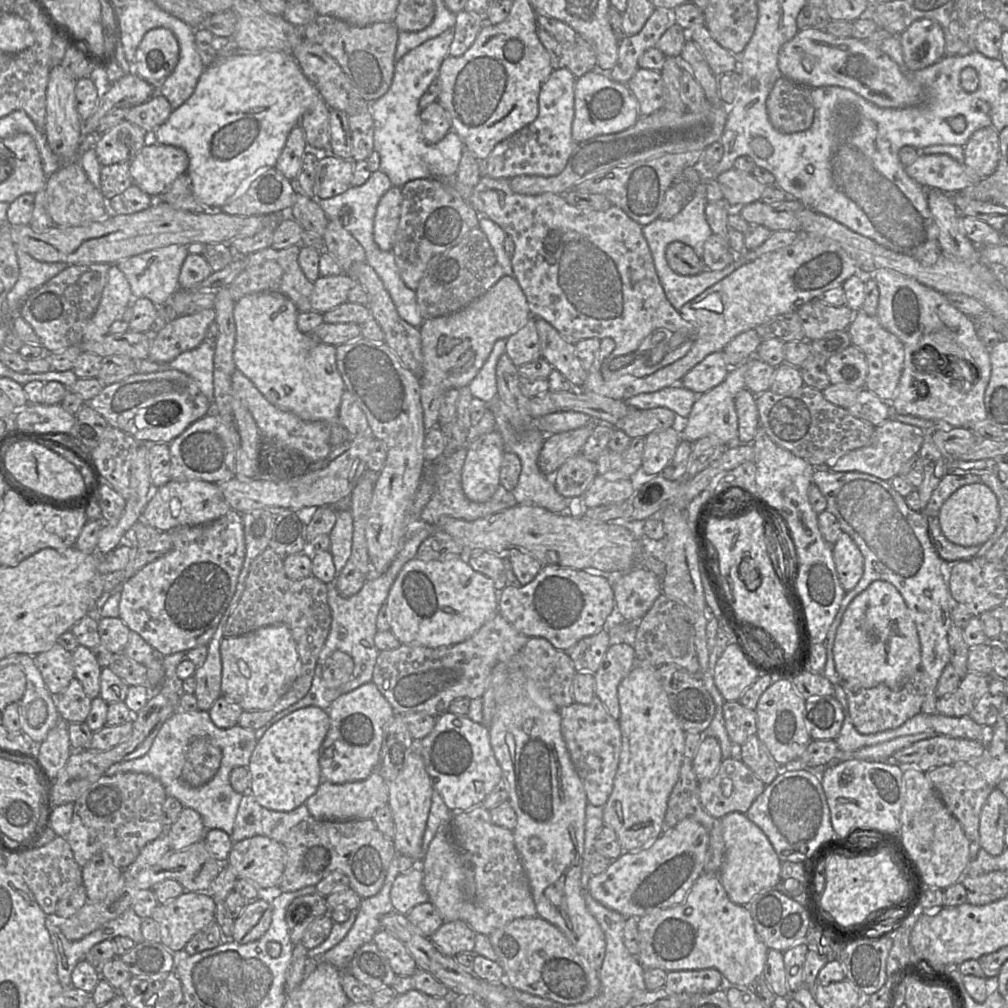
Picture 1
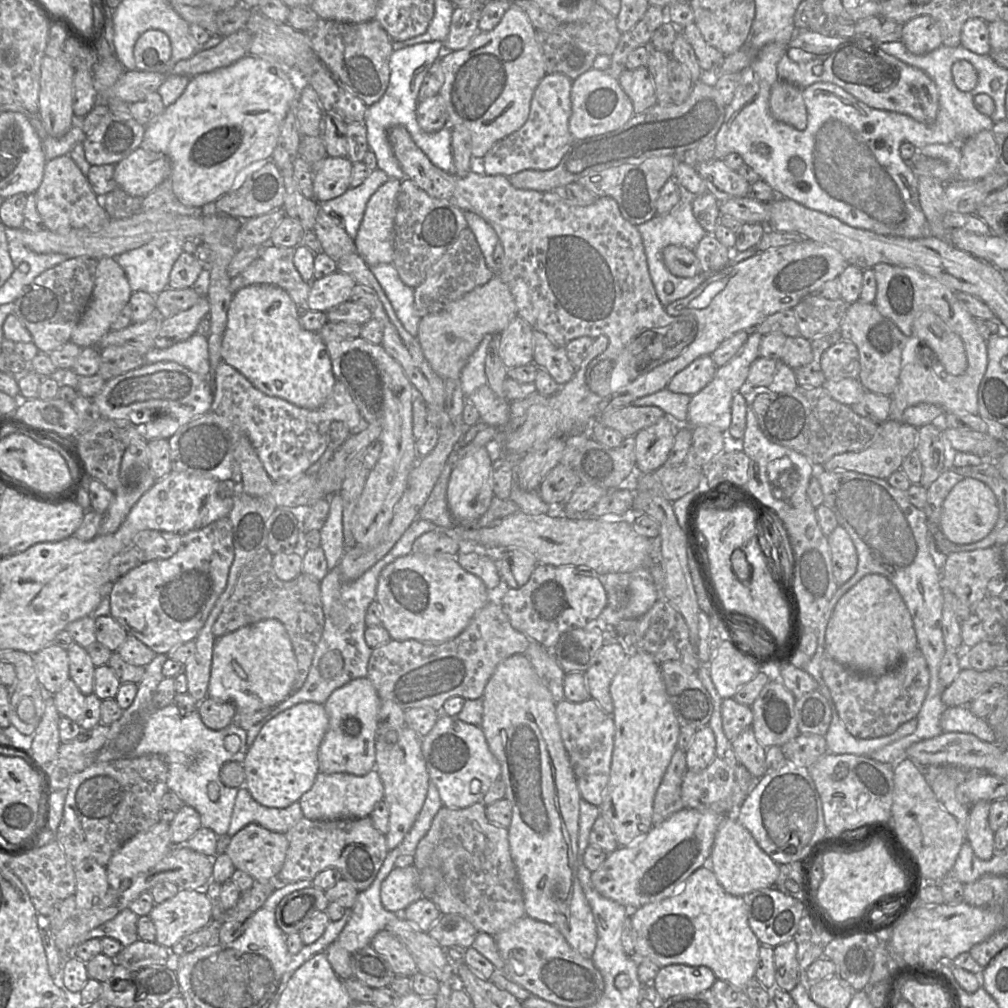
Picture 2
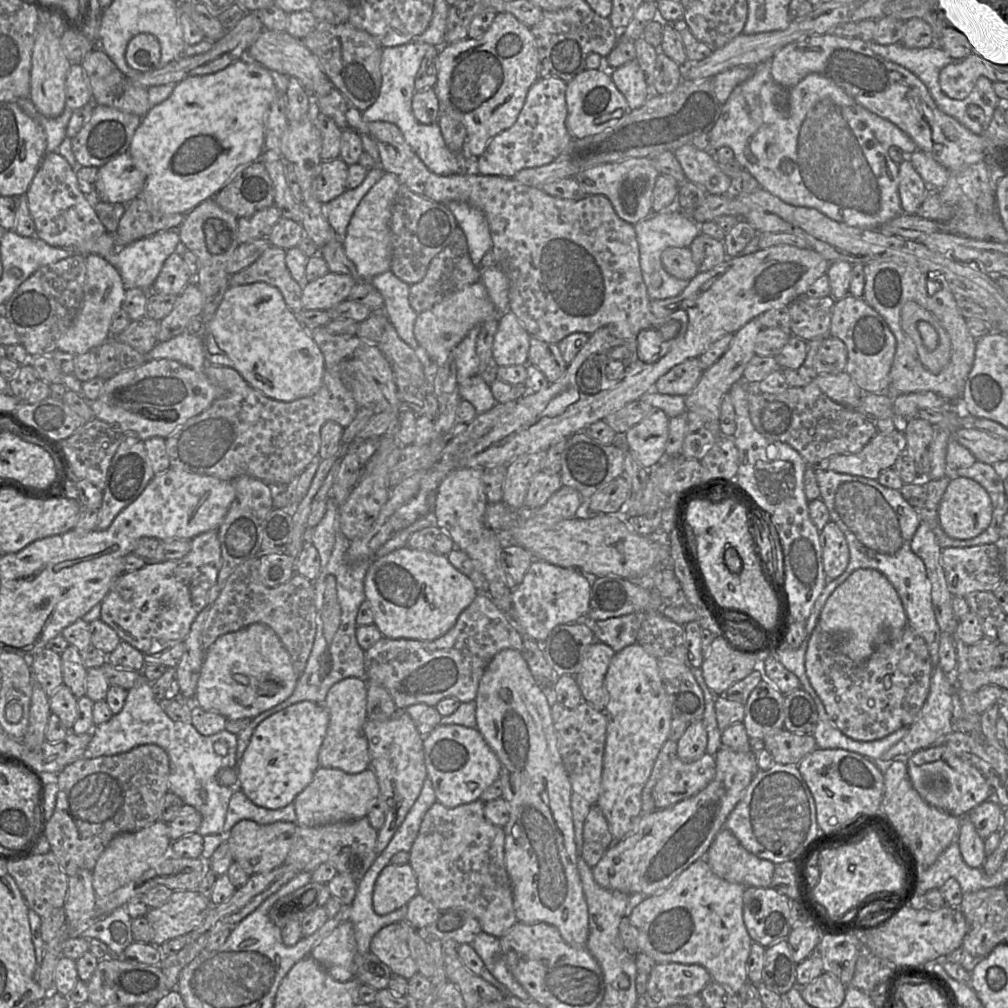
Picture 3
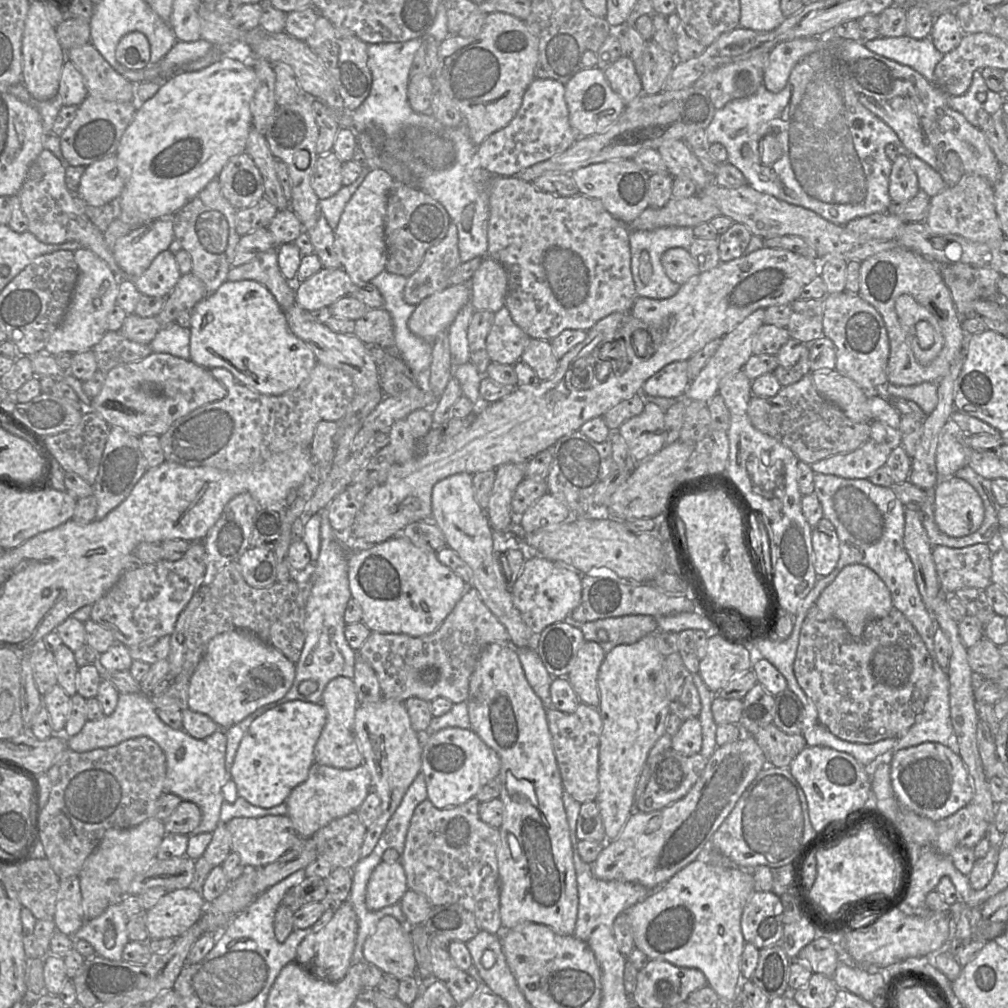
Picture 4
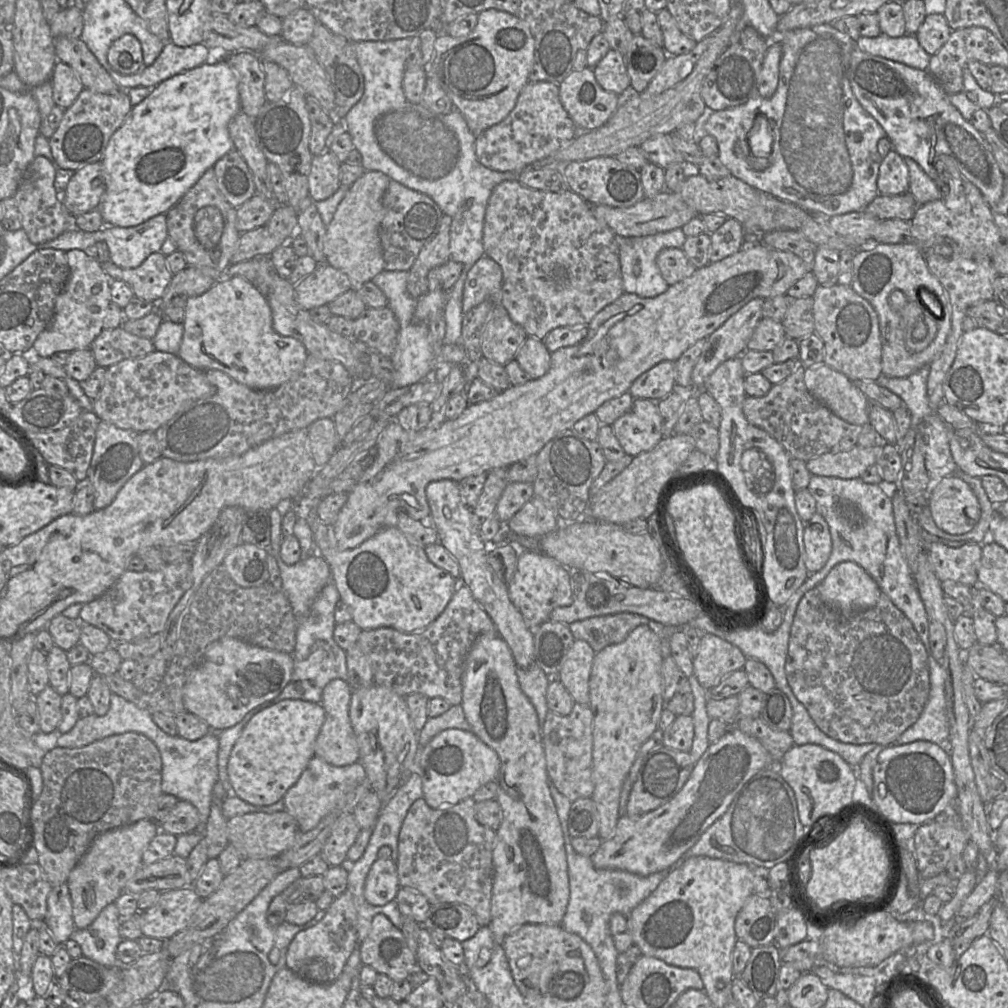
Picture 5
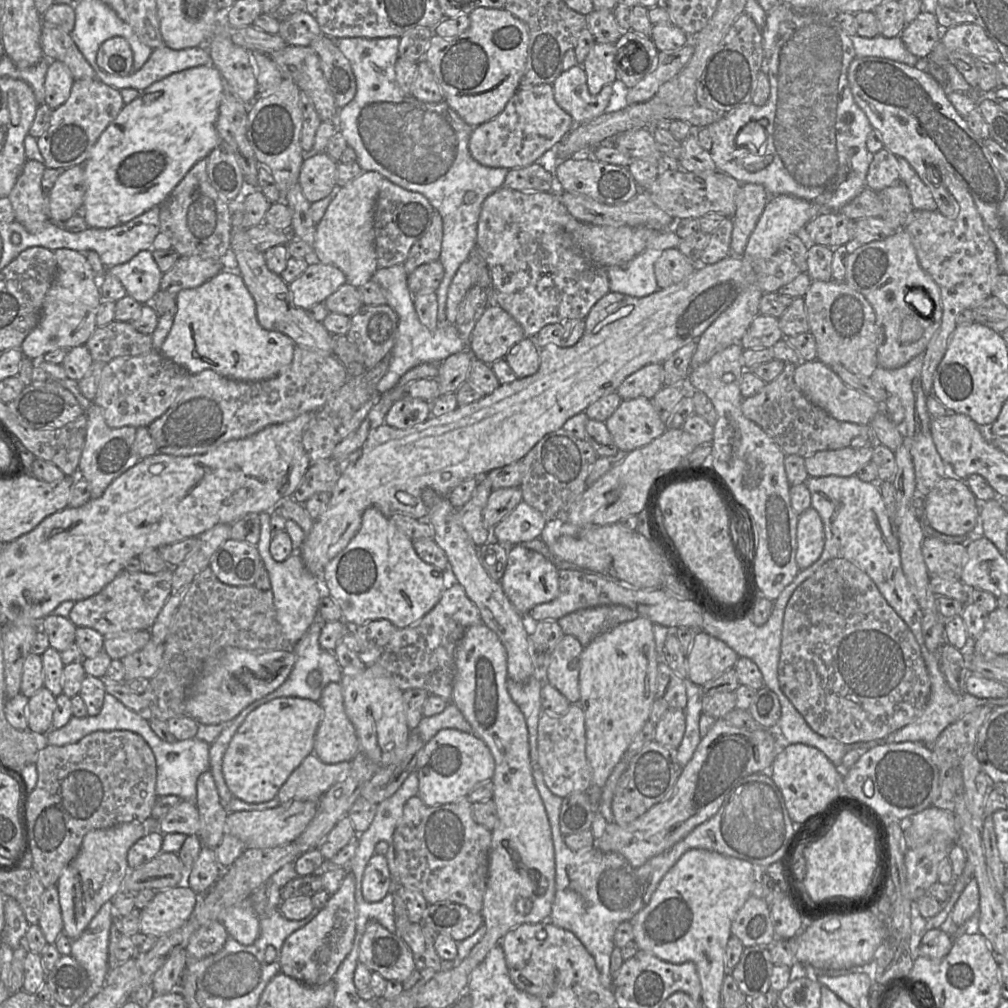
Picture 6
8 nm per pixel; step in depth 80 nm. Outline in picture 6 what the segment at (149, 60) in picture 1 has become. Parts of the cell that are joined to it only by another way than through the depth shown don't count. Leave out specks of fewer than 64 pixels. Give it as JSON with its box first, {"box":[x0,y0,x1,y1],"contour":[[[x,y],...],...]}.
{"box":[96,37,133,77],"contour":[[[112,37],[104,41],[96,54],[97,65],[106,73],[125,77],[132,74],[133,53],[123,37]]]}

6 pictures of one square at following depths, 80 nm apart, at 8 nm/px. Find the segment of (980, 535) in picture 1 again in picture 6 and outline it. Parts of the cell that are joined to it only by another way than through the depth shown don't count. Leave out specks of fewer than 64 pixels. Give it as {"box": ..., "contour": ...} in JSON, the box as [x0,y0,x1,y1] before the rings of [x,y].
{"box":[924,474,979,535],"contour":[[[948,474],[925,496],[924,521],[941,534],[965,535],[979,524],[979,502],[963,480]]]}

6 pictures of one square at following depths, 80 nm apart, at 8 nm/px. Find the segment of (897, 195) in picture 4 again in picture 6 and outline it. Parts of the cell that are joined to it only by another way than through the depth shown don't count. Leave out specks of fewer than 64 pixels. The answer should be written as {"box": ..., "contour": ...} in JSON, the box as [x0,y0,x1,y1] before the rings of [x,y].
{"box":[867,147,899,192],"contour":[[[885,147],[874,153],[867,173],[867,187],[878,192],[899,180],[897,156]]]}

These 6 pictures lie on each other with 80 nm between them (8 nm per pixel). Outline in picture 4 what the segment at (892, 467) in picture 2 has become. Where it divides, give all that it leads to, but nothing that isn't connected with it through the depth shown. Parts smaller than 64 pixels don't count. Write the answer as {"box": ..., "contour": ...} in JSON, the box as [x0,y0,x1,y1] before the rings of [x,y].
{"box":[811,440,894,479],"contour":[[[869,440],[850,453],[832,455],[811,464],[814,473],[832,474],[847,479],[869,479],[883,466],[894,448],[893,442]]]}

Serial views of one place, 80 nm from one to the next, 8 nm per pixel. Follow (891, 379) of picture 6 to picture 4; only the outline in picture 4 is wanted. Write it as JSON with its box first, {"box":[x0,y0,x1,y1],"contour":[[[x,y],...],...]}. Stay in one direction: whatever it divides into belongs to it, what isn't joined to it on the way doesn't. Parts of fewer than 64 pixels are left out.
{"box":[870,382,937,415],"contour":[[[923,382],[911,386],[897,386],[887,383],[881,391],[870,393],[883,393],[886,397],[903,398],[915,402],[929,415],[937,406],[937,383]]]}

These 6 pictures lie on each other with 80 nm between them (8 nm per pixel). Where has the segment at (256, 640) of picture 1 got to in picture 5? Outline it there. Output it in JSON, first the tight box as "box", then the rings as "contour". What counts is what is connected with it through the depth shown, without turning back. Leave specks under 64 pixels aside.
{"box":[183,637,293,731],"contour":[[[223,637],[208,646],[200,663],[189,672],[183,688],[185,709],[204,720],[211,730],[223,731],[253,708],[277,697],[289,683],[293,668],[291,654]]]}

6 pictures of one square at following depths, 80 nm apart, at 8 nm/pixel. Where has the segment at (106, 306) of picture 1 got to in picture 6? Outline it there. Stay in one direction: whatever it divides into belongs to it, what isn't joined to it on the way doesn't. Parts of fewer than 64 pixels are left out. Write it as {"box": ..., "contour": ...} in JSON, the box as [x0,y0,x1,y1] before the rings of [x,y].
{"box":[20,248,102,360],"contour":[[[59,248],[54,250],[57,274],[45,295],[42,316],[37,326],[24,339],[20,350],[32,360],[40,360],[53,350],[85,345],[97,328],[96,316],[102,297],[98,279],[82,252]]]}

